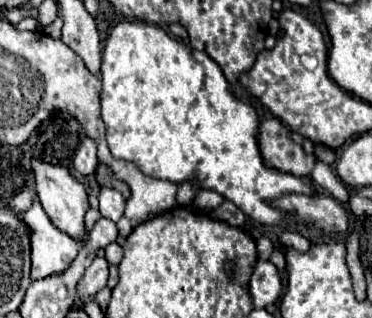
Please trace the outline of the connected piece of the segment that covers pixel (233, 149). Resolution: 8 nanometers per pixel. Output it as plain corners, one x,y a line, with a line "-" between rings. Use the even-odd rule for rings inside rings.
133,21
113,27
101,63
101,117
107,127
107,145
115,159
131,161
141,173
165,179
171,183
191,181
201,189
221,193
221,197
233,201
251,221
263,225
277,225
285,221
281,209
273,207
273,199
285,193
313,195
317,187
309,179
283,173
273,167
265,167
257,135
259,117
255,107
239,101
221,71
221,67
205,53
187,47
181,39
169,35
159,25

